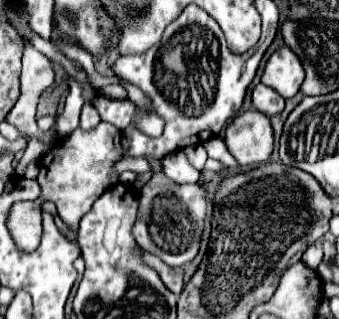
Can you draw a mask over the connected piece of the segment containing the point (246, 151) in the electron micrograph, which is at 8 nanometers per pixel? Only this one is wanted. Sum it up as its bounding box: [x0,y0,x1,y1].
[224,109,274,165]

